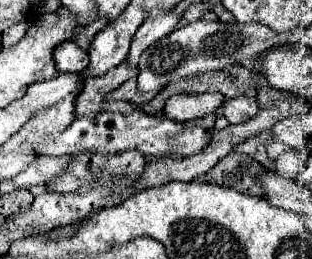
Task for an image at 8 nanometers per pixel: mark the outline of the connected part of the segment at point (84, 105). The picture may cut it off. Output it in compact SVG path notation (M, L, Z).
M127 61L119 63L115 69L107 71L103 77L93 77L93 79L87 79L83 91L77 95L77 117L81 115L89 115L89 113L99 113L101 111L101 105L103 105L103 99L109 91L117 89L121 83L125 83L127 79L133 79L137 77L139 69L137 67L127 67Z

